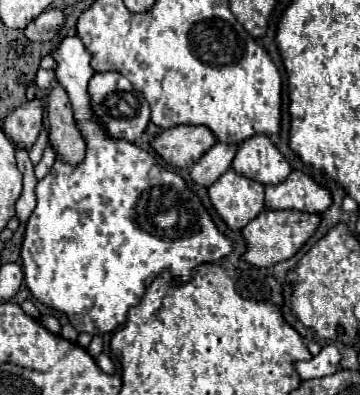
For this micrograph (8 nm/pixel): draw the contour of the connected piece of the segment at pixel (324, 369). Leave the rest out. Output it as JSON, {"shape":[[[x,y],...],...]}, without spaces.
{"shape":[[[326,345],[316,357],[308,361],[296,361],[294,369],[302,379],[314,379],[314,377],[332,375],[338,369],[338,363],[340,363],[338,349],[334,345]]]}

